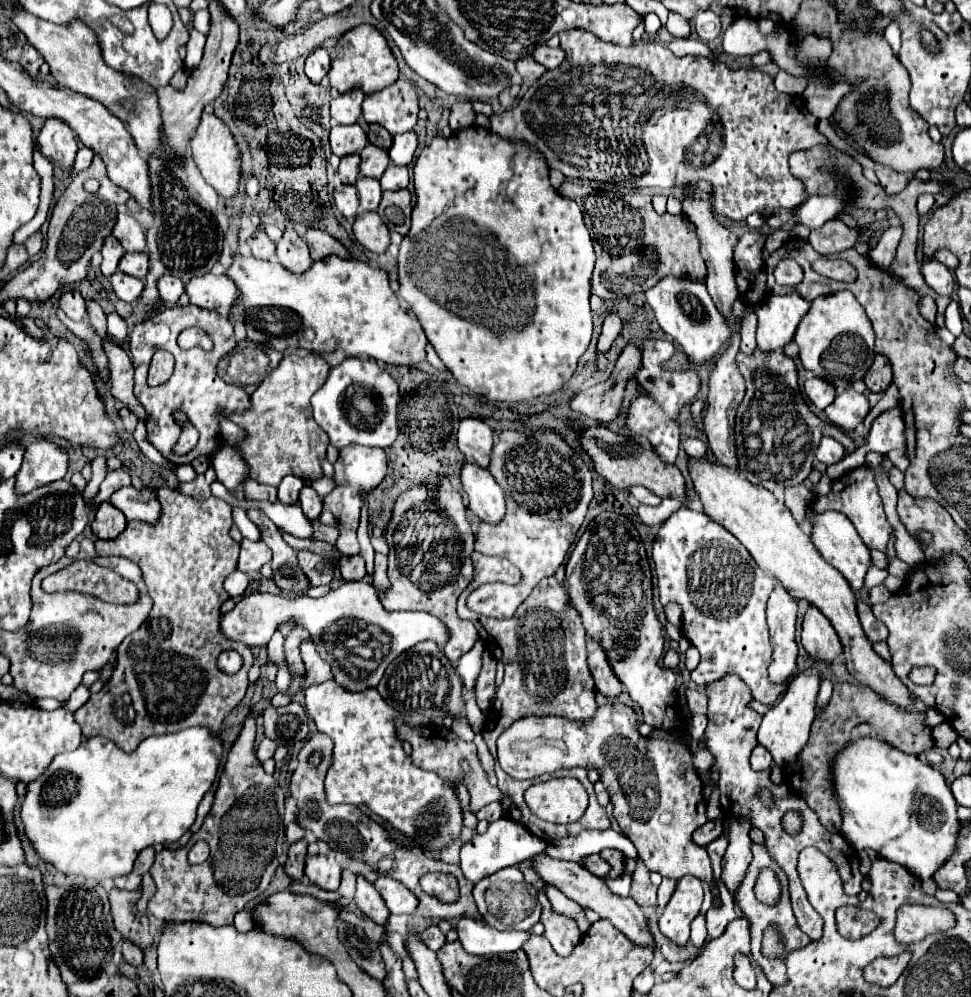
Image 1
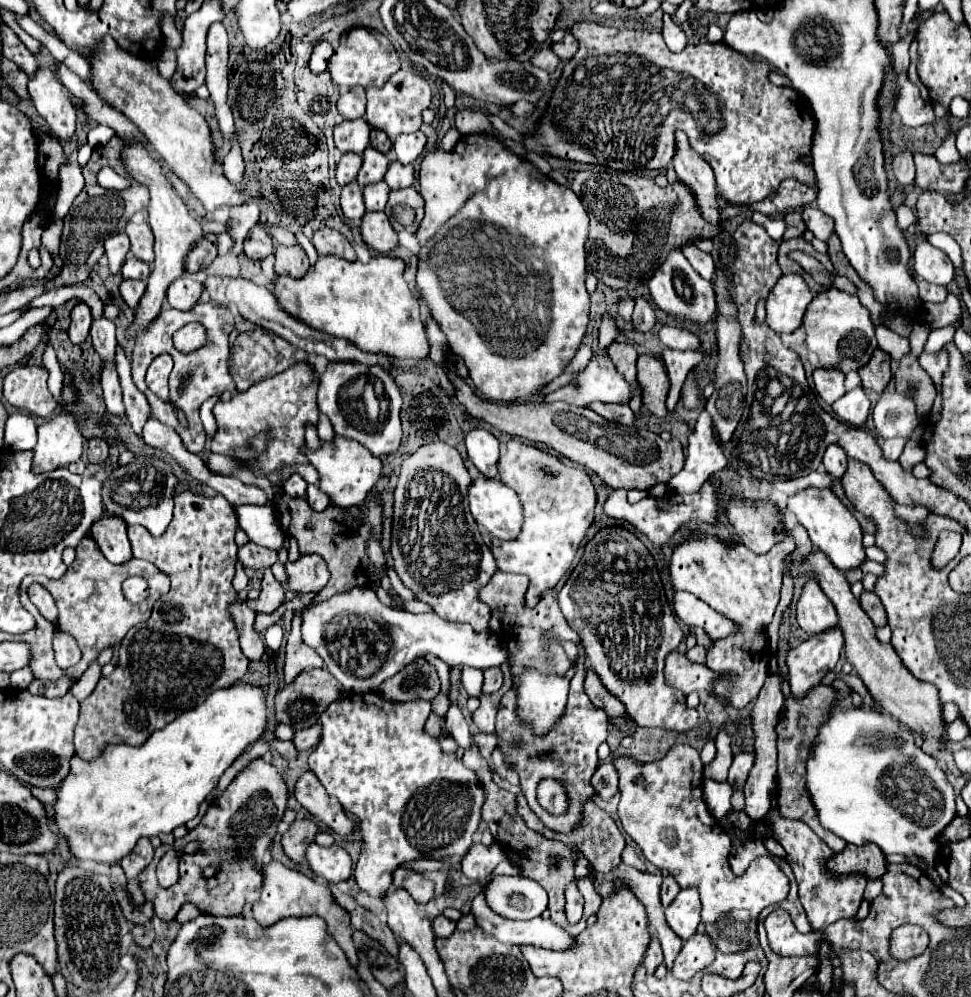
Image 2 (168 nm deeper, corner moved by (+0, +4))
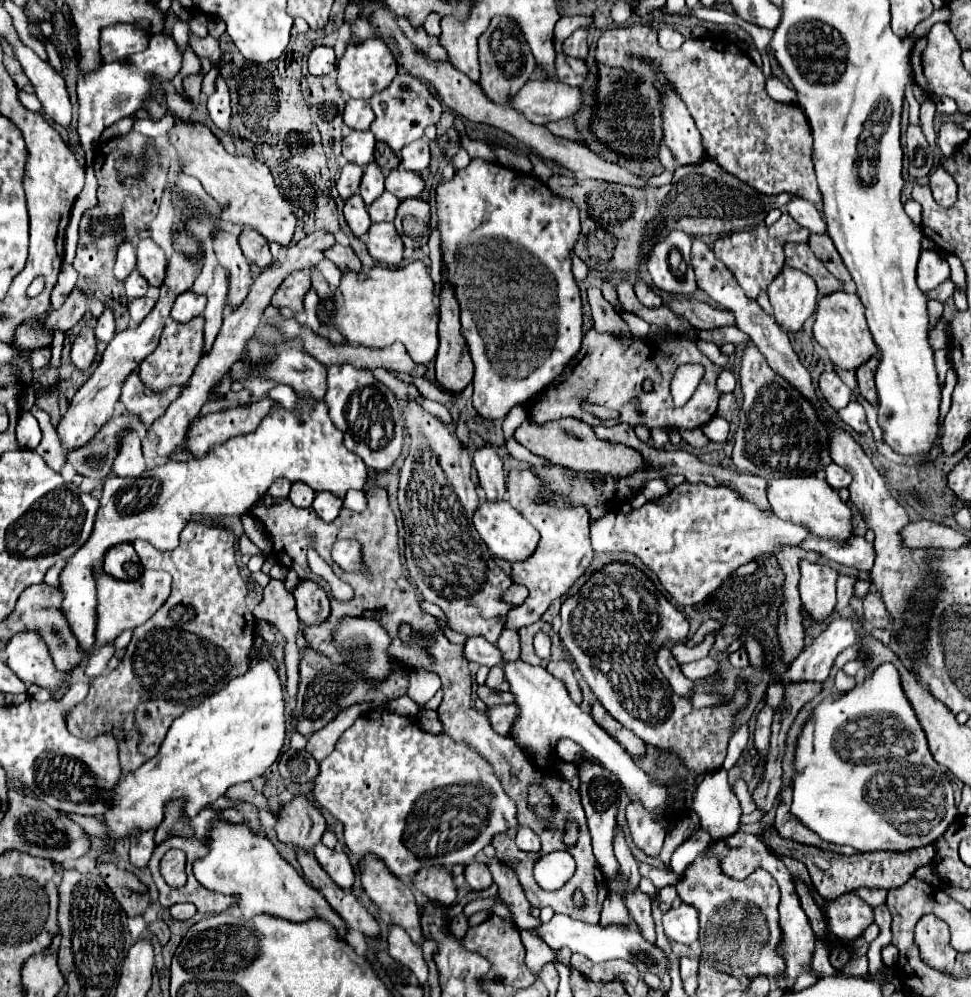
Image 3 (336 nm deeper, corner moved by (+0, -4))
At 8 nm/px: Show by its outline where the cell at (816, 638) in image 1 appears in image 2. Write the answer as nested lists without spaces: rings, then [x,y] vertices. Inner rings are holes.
[[[807,579],[803,585],[803,593],[797,601],[797,623],[803,631],[815,635],[825,629],[835,627],[839,621],[837,611],[829,597],[819,589],[817,579]]]

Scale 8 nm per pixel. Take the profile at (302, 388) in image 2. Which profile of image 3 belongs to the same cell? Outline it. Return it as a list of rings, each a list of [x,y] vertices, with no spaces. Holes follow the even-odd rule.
[[[259,399],[255,403],[211,413],[193,421],[187,433],[187,449],[195,457],[205,457],[215,445],[223,445],[235,435],[251,433],[275,403],[275,399]]]

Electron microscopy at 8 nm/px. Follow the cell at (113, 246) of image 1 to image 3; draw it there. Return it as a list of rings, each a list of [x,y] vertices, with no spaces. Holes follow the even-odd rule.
[[[127,241],[123,245],[117,247],[117,263],[115,263],[115,277],[119,281],[125,281],[125,277],[129,277],[129,273],[135,269],[137,257],[135,257],[135,247]]]

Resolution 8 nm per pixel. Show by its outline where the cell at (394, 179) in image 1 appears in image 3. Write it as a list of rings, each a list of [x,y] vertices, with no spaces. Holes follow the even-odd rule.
[[[393,169],[387,179],[385,179],[385,189],[389,193],[393,193],[399,199],[409,199],[409,197],[419,197],[419,193],[423,191],[423,179],[419,173],[407,171],[407,169]]]

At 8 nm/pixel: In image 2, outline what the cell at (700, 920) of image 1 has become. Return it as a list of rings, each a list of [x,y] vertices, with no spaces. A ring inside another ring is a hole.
[[[695,933],[691,939],[685,941],[681,953],[677,955],[673,975],[679,979],[685,979],[685,981],[693,979],[699,971],[709,967],[713,961],[715,961],[715,949],[711,945],[711,939]],[[685,961],[687,961],[687,969],[683,969]]]

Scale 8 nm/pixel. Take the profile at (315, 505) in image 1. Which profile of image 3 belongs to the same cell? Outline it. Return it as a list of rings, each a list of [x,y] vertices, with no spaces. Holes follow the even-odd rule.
[[[317,493],[311,507],[323,521],[333,521],[337,517],[337,511],[341,509],[341,505],[343,505],[343,501],[337,501],[337,497],[333,497],[333,493]]]

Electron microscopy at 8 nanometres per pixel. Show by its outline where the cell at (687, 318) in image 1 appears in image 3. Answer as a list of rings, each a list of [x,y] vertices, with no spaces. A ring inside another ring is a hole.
[[[681,231],[669,233],[665,241],[655,245],[647,261],[647,269],[657,289],[675,295],[693,295],[697,291],[693,267],[689,261],[691,245],[693,237]]]

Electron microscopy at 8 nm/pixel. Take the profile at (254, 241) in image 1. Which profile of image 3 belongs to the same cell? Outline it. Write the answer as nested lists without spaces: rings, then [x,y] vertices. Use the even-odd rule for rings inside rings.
[[[245,227],[243,233],[239,235],[239,245],[249,263],[253,263],[261,269],[265,269],[271,263],[271,251],[269,251],[267,239],[263,235],[259,235],[257,231]]]

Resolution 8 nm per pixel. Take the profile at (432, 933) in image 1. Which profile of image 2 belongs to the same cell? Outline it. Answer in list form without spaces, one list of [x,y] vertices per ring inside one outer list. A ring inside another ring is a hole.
[[[439,915],[435,921],[433,921],[433,931],[435,931],[435,937],[449,937],[453,931],[455,931],[455,921],[447,919],[445,915]]]

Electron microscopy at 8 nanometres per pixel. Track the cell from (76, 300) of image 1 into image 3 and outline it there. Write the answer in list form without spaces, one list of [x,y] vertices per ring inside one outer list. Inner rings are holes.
[[[83,325],[81,331],[79,331],[79,335],[73,341],[73,347],[71,347],[71,361],[75,363],[75,367],[79,371],[85,371],[93,363],[95,353],[97,353],[97,349],[95,349],[93,329],[87,327],[87,325]]]

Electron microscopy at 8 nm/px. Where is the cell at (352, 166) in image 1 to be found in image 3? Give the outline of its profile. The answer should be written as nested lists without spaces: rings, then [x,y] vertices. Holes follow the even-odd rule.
[[[347,163],[341,169],[341,177],[337,179],[337,191],[339,191],[341,199],[347,199],[347,197],[351,197],[357,191],[361,175],[363,175],[363,167],[353,165],[353,163]]]

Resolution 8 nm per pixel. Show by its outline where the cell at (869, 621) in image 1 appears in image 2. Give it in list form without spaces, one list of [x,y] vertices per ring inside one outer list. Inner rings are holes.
[[[863,591],[863,595],[861,595],[861,607],[871,617],[871,621],[875,623],[875,627],[887,625],[887,613],[885,613],[885,609],[881,605],[881,599],[875,593]]]

